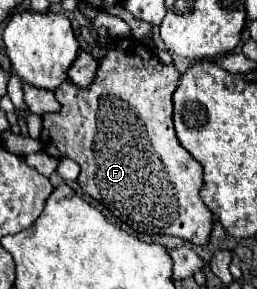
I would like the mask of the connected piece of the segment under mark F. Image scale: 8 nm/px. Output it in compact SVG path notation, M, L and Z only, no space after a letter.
M117 39L117 41L111 41L111 45L107 47L107 55L105 59L99 61L99 69L97 69L97 77L95 81L81 89L81 87L75 86L70 81L66 80L63 85L59 85L55 89L55 99L61 103L61 111L57 113L47 113L43 117L43 131L41 131L41 149L45 153L49 153L51 157L55 159L61 159L61 157L69 157L73 161L77 161L77 165L81 167L81 173L77 177L77 183L81 185L83 193L93 197L95 201L103 203L117 219L121 219L125 225L129 225L131 229L137 229L137 233L149 233L149 235L173 235L173 237L181 237L185 241L191 241L195 245L207 245L209 241L209 235L211 235L211 229L213 229L213 213L209 211L209 207L203 203L199 191L201 191L201 185L203 185L203 167L181 147L181 143L177 141L175 137L175 129L173 129L173 91L177 89L179 85L179 73L175 69L175 65L163 65L155 53L145 47L143 43L139 43L137 39Z

